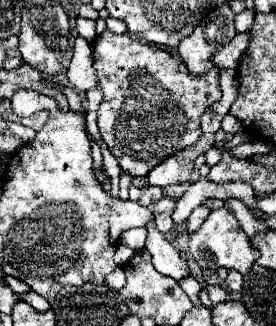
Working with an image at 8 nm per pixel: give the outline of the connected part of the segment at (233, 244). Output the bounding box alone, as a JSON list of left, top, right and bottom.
[189,208,257,274]

